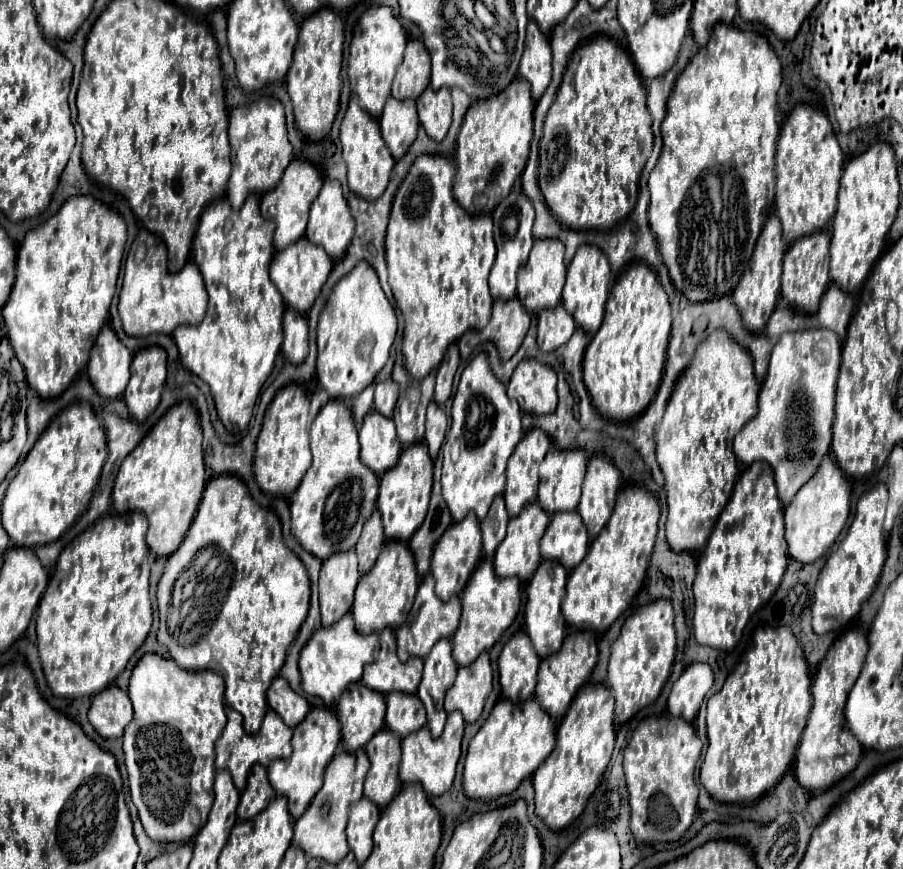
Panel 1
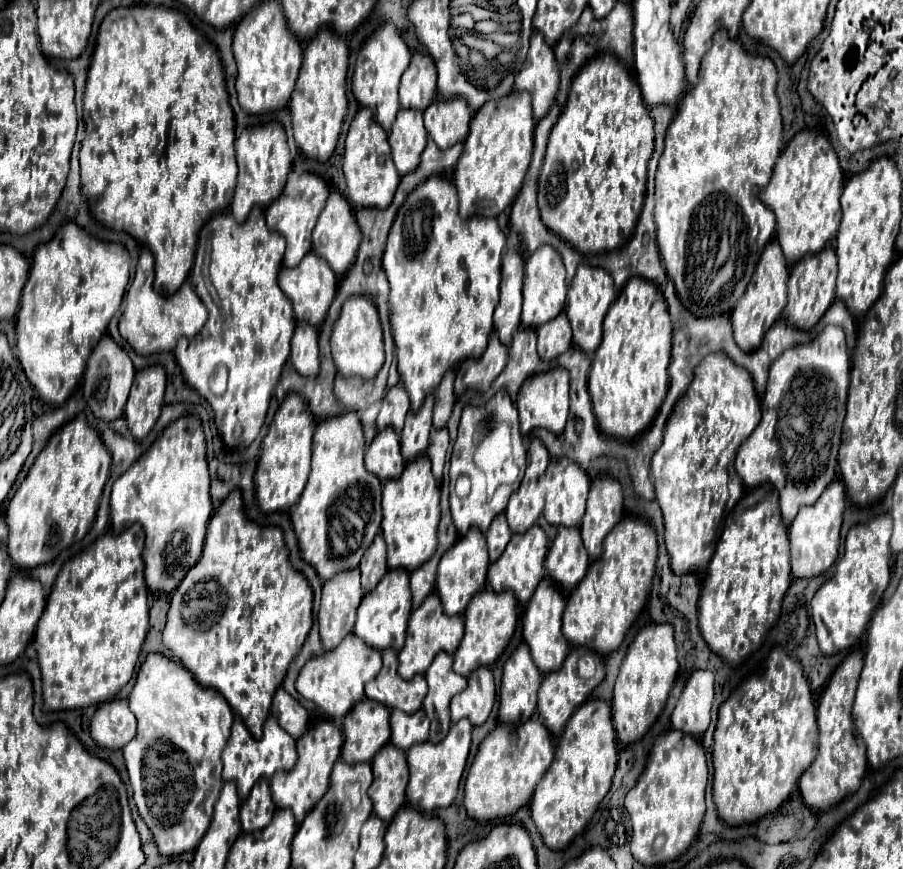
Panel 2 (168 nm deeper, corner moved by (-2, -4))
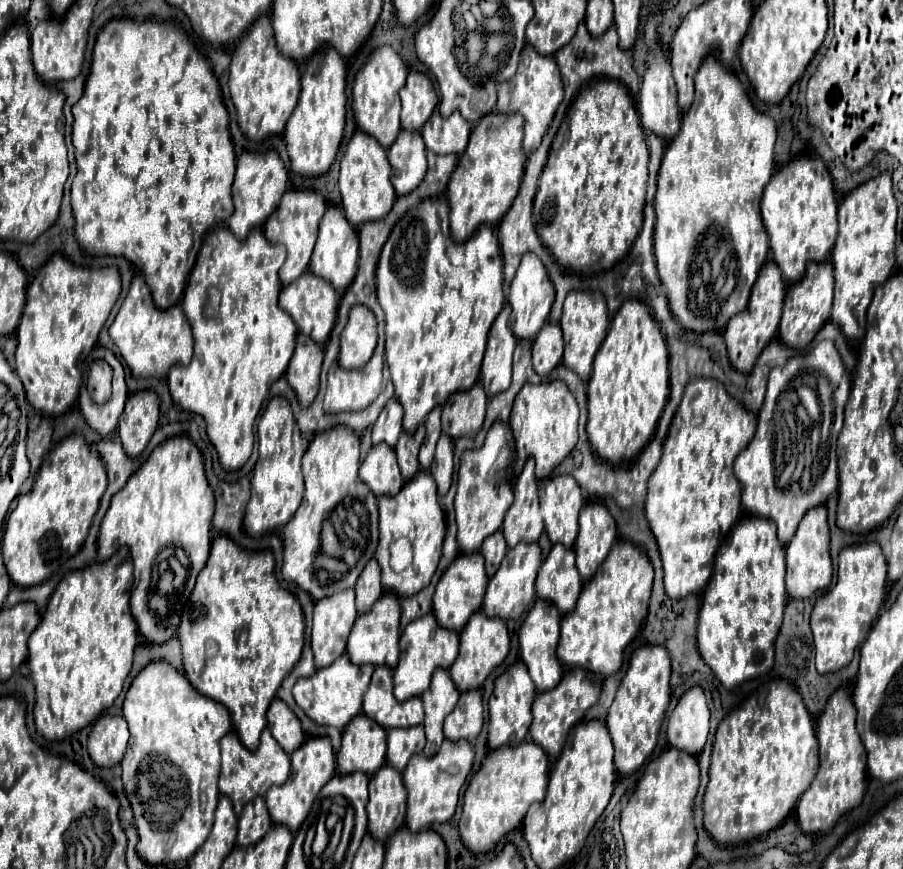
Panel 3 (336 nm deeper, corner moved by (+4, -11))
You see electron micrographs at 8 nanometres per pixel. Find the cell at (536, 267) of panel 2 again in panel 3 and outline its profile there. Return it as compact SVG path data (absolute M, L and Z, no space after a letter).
M524 256L520 262L520 268L516 272L516 278L510 284L510 294L508 294L508 304L512 308L510 312L510 330L518 340L534 340L540 328L548 320L548 312L552 308L554 292L552 292L552 282L548 280L548 274L544 272L544 266L536 256Z

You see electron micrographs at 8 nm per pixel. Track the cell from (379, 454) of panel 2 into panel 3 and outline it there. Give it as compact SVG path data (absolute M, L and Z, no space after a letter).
M378 444L368 452L360 466L360 478L376 496L396 496L404 486L396 452L388 444Z

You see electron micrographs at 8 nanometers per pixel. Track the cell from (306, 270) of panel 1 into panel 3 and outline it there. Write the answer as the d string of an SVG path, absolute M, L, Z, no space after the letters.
M306 272L298 280L294 280L292 284L288 284L288 286L282 288L282 292L280 292L280 308L286 314L290 314L290 318L294 320L294 324L298 328L298 332L310 336L312 340L316 340L316 344L322 346L330 338L330 332L332 332L334 322L336 322L338 294L332 288L332 284L326 284L316 274Z

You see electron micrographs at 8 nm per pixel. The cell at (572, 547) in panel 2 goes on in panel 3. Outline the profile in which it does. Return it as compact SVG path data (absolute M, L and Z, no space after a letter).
M556 544L538 570L536 596L552 602L560 614L568 614L576 606L580 590L582 580L576 572L576 554L562 544Z

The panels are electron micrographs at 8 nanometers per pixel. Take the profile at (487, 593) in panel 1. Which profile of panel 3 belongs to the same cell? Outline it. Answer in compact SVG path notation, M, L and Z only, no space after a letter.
M476 612L476 616L472 616L472 620L468 620L468 624L464 626L464 632L460 632L460 654L448 670L456 688L460 692L468 692L474 688L480 690L488 674L506 658L508 646L510 646L510 638L504 620L488 618L484 612Z

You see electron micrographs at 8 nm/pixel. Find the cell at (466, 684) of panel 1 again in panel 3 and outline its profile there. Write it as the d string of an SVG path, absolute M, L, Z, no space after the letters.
M478 690L466 692L460 696L456 708L448 718L444 720L444 736L450 742L468 740L474 742L482 730L484 722L484 708L482 708L482 696Z

